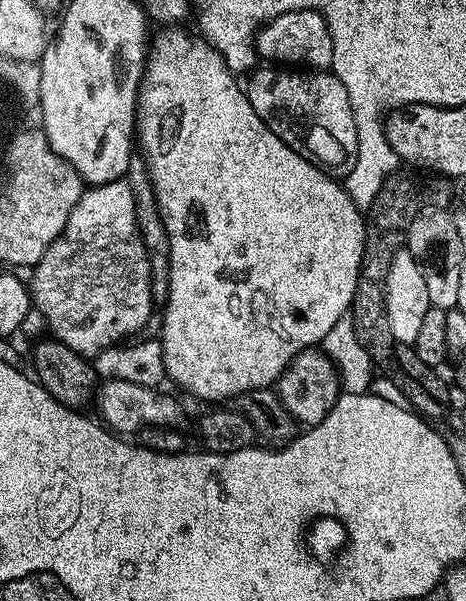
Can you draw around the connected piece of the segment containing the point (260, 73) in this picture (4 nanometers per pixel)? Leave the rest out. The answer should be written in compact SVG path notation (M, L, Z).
M287 66L256 67L245 91L257 118L301 158L336 178L346 178L357 158L357 126L345 86L327 70L292 70Z

